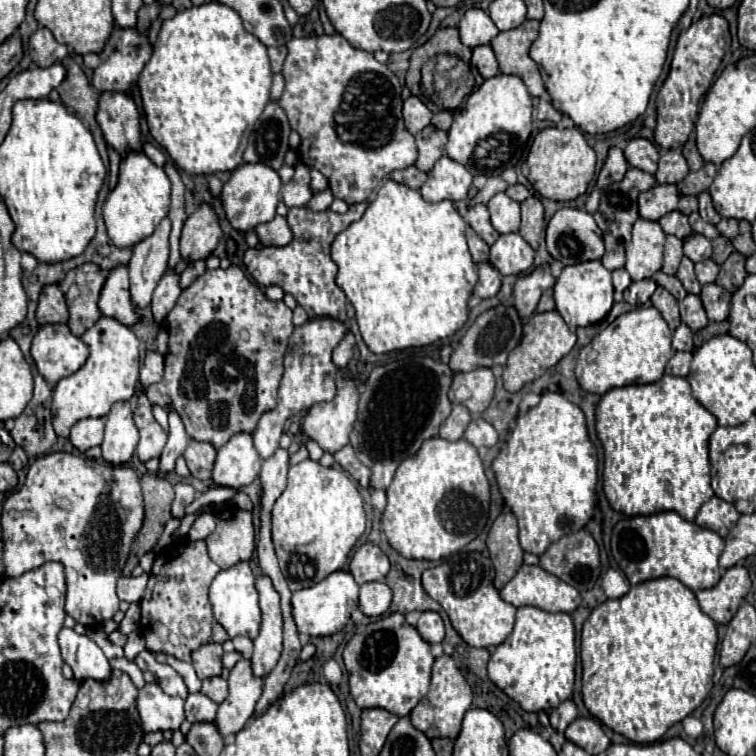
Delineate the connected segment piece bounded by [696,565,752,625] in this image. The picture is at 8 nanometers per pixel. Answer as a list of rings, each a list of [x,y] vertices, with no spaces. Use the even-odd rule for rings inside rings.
[[[734,565],[724,571],[716,587],[696,593],[700,609],[710,615],[716,623],[726,625],[740,607],[746,593],[750,591],[750,585],[752,583],[748,571],[742,565]]]

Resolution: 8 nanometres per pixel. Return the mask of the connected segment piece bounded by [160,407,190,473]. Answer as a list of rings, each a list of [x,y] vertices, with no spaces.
[[[166,407],[166,413],[168,413],[168,443],[160,455],[160,471],[162,473],[170,473],[174,471],[174,461],[176,457],[180,457],[190,441],[182,421],[180,421],[180,415],[176,413],[176,409],[172,407]]]

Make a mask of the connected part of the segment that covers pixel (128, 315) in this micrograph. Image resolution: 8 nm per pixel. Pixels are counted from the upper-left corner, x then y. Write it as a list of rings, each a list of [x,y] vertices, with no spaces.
[[[116,265],[108,277],[106,283],[100,291],[100,301],[98,307],[102,315],[114,317],[124,325],[134,325],[138,321],[136,309],[130,303],[130,279],[128,279],[128,267],[126,265]]]

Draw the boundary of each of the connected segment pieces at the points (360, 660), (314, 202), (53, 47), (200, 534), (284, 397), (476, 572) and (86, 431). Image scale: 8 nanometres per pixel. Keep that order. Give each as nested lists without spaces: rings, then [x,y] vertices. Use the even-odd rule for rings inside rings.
[[[390,613],[362,627],[344,649],[344,667],[348,671],[350,693],[360,709],[380,707],[396,717],[406,717],[426,695],[434,657],[430,645],[418,631],[404,621],[402,613]]]
[[[326,189],[326,191],[322,191],[322,193],[316,193],[316,195],[308,201],[306,209],[314,211],[314,213],[318,213],[318,211],[326,211],[326,209],[330,207],[332,199],[334,199],[334,197],[332,197],[332,191],[330,191],[330,189]]]
[[[42,27],[38,29],[30,41],[28,41],[28,51],[30,51],[30,57],[32,61],[38,65],[38,67],[50,67],[52,63],[60,61],[66,57],[66,47],[60,45],[54,35]]]
[[[202,513],[194,525],[190,527],[190,533],[188,533],[188,539],[196,541],[196,539],[206,539],[212,531],[214,531],[214,525],[216,525],[216,517],[214,513]]]
[[[330,317],[308,319],[304,325],[294,327],[294,333],[288,341],[288,351],[284,355],[286,371],[284,371],[280,389],[278,389],[276,409],[270,409],[268,413],[264,413],[258,421],[256,431],[252,433],[254,447],[262,459],[268,459],[278,449],[278,441],[284,433],[284,423],[290,417],[308,411],[316,403],[332,401],[332,397],[336,395],[338,373],[342,373],[346,369],[332,363],[332,351],[338,347],[338,343],[344,339],[346,333],[348,333],[348,325],[338,319],[330,319]]]
[[[466,549],[422,573],[424,591],[442,605],[456,633],[464,639],[464,643],[472,647],[496,647],[512,633],[514,627],[516,607],[500,599],[498,591],[492,585],[492,579],[492,561],[478,551]]]
[[[82,419],[70,429],[70,443],[80,451],[86,453],[90,447],[102,443],[104,435],[104,421],[102,419]]]

